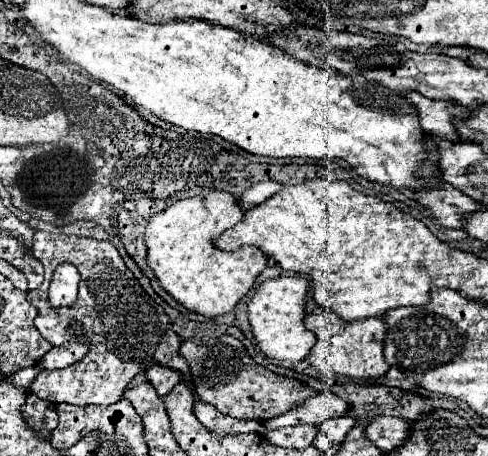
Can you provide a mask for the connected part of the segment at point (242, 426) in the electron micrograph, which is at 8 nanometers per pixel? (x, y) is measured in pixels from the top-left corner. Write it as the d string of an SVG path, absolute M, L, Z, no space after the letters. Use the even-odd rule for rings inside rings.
M193 387L193 395L195 395L195 417L213 435L227 437L227 435L239 435L239 433L257 433L257 435L265 433L263 423L255 419L235 419L235 417L223 415L221 411L217 411L217 407L203 403L195 393L195 387Z

